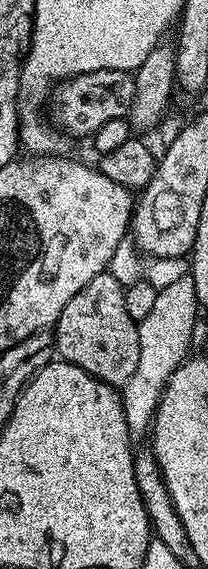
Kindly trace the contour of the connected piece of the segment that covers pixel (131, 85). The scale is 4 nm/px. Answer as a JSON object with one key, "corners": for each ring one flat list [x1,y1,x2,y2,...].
{"corners":[[98,69,82,75,74,75,71,79,63,80,60,87,51,92,52,115,50,119,57,128,62,129,65,136,84,135,90,137,106,121,125,118,134,101,136,89,135,74,119,71,118,69]]}

